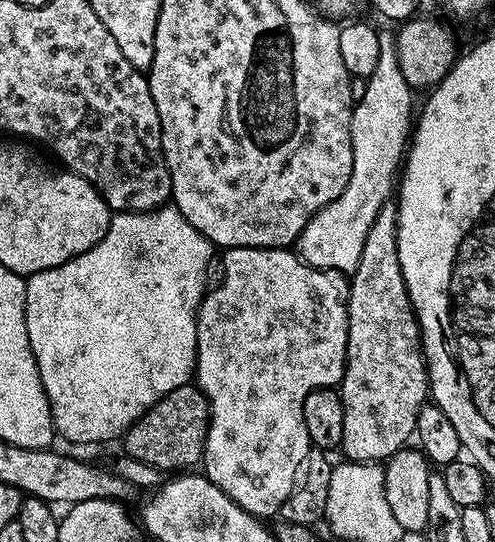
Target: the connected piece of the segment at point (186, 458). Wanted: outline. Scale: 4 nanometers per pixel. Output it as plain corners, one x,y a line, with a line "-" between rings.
192,384
182,388
174,388
162,400
158,400
133,424
128,433
123,435
124,450
134,460
152,465
163,472
188,472
201,465
206,448
206,436
208,435
208,397

